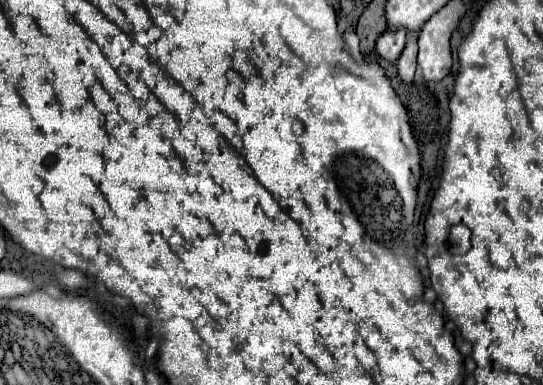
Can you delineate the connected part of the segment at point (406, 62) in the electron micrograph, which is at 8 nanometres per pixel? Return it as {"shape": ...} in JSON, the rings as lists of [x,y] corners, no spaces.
{"shape":[[[412,32],[408,36],[408,42],[406,42],[406,48],[402,52],[402,56],[398,58],[398,76],[404,84],[410,84],[414,80],[414,72],[416,72],[416,32]]]}

